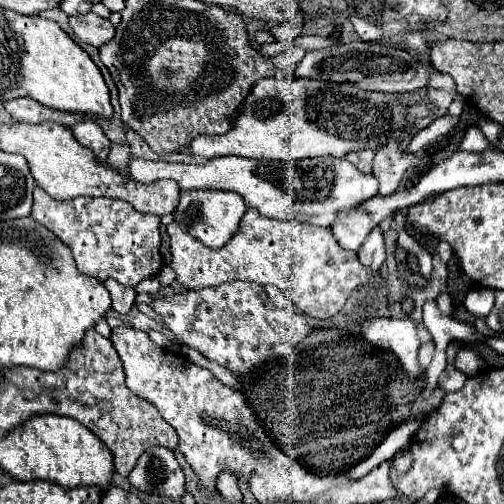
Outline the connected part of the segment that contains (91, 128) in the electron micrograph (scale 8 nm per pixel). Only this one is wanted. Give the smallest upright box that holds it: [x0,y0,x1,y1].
[72,121,110,163]

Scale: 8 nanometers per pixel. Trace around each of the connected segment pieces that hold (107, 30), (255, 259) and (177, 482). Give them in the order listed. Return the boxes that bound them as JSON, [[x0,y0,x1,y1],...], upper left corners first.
[[70,11,116,47],[168,209,360,319],[128,447,186,501]]

